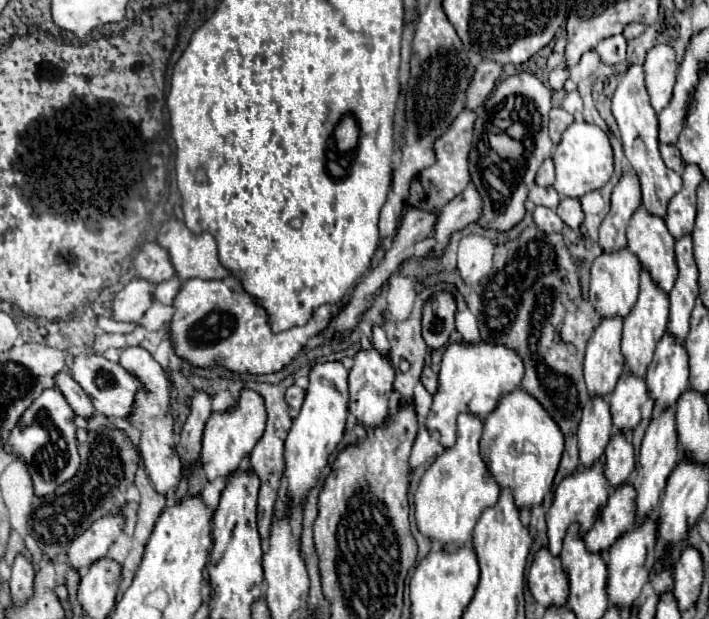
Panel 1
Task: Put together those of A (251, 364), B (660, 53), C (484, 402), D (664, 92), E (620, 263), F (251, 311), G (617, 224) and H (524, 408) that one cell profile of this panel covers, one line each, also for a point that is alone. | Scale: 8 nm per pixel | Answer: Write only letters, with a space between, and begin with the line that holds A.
A F
B D
C
E
G
H

